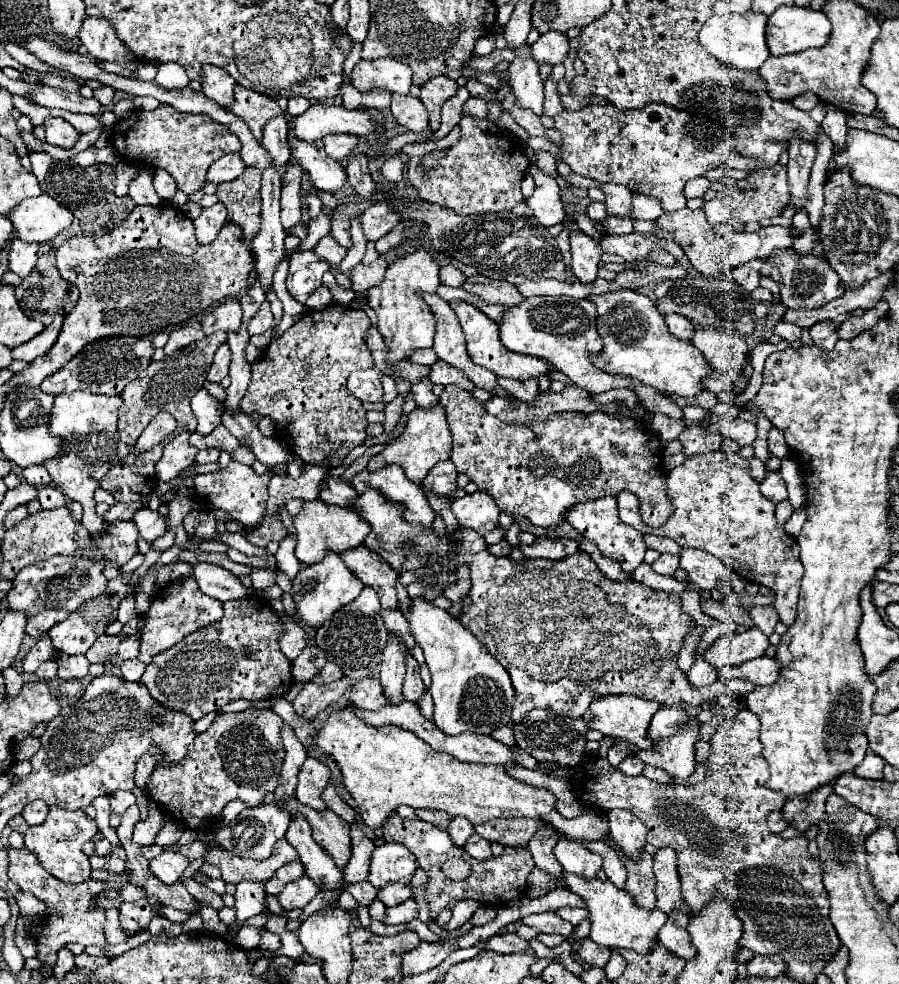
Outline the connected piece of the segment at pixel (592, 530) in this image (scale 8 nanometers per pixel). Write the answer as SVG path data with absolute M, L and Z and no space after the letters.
M602 497L602 499L588 501L588 503L578 503L570 511L566 511L566 521L580 535L584 535L584 539L592 541L606 559L618 561L622 571L634 573L636 567L644 561L644 553L646 553L644 537L640 531L636 531L636 529L632 529L620 521L620 517L616 513L616 497Z

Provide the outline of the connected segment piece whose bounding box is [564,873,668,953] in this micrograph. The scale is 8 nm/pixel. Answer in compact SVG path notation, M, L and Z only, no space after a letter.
M564 873L564 881L568 883L570 891L574 891L586 901L586 907L592 915L592 931L590 931L592 941L606 947L632 949L636 953L650 953L656 947L658 943L656 935L664 925L664 921L668 919L666 913L660 913L660 909L650 909L650 911L642 909L640 905L636 905L632 895L628 895L624 889L616 889L616 885L612 885L610 881L600 881L600 879L586 881L570 873Z

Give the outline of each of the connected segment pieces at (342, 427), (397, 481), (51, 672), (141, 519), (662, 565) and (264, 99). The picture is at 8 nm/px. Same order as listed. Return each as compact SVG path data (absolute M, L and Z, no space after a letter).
M332 303L322 311L308 311L300 321L296 321L280 339L272 341L262 357L252 365L252 381L242 397L242 411L268 415L276 423L276 435L296 453L304 463L320 463L332 455L332 467L338 467L346 453L366 439L366 419L362 403L348 393L346 379L356 369L370 369L374 365L372 351L366 345L366 333L370 329L370 319L360 309L350 309L348 305Z
M398 465L382 467L378 471L366 471L364 469L362 473L358 473L350 481L350 485L358 493L364 493L366 489L376 489L388 501L404 507L402 519L406 523L418 523L422 527L432 527L432 523L436 519L436 513L430 507L430 503L428 503L424 491L420 489L420 485L408 481L404 471Z
M50 659L50 661L44 661L40 667L38 667L38 677L40 679L54 679L56 677L56 669L58 669L58 665L56 665L56 661L54 659Z
M148 507L136 511L134 523L136 523L140 535L146 541L154 541L154 539L162 537L164 531L166 531L166 519L162 515L150 515L150 509Z
M662 553L662 555L658 557L658 561L652 563L652 569L654 569L658 575L668 575L668 577L672 577L674 571L678 569L678 557L676 557L676 555Z
M236 85L234 97L236 97L236 103L228 109L248 123L250 131L254 133L254 137L258 141L262 141L262 129L272 117L283 117L287 122L292 117L280 109L276 99L272 99L264 93L258 93L254 89L246 89L242 85Z

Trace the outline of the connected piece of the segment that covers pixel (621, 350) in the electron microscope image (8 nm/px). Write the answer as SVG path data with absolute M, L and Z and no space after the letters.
M630 289L588 295L598 309L596 327L604 341L604 349L592 357L594 365L612 375L626 375L650 385L658 391L674 393L680 397L694 397L700 389L700 379L710 373L706 359L692 343L680 341L668 333L664 317L656 311L656 305L646 297Z

